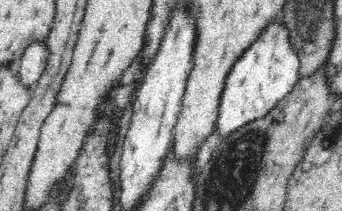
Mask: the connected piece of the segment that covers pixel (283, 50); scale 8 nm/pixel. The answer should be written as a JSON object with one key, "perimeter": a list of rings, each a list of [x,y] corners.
{"perimeter":[[[277,19],[265,29],[265,34],[257,42],[251,44],[251,48],[239,58],[234,68],[231,69],[231,74],[227,77],[226,89],[223,91],[221,101],[221,118],[218,122],[219,136],[224,139],[238,131],[239,128],[269,116],[302,78],[300,75],[300,58],[289,41],[287,29]]]}

